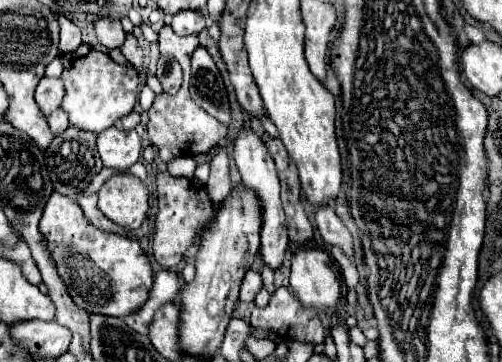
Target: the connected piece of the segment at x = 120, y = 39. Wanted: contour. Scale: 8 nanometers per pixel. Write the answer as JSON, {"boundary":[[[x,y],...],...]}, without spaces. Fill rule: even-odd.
{"boundary":[[[99,18],[93,22],[95,28],[95,38],[101,46],[105,46],[107,50],[111,48],[119,48],[125,42],[125,30],[121,26],[119,20],[113,18]]]}

